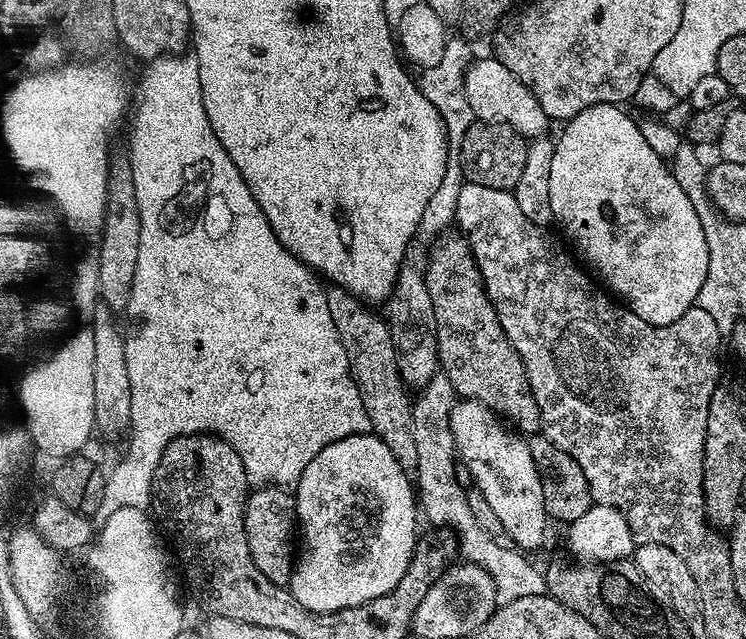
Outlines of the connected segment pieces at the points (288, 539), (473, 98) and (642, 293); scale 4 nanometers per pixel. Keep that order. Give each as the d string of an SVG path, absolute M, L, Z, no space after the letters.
M260 486L249 491L248 501L244 504L244 525L254 566L258 566L258 570L262 570L262 574L266 574L270 582L291 585L294 541L298 536L295 495L284 486Z
M495 58L477 59L464 73L464 89L477 120L491 124L505 124L526 138L540 138L550 127L548 115L542 110L538 98L502 62Z
M601 103L598 106L590 106L586 110L582 110L563 125L564 133L561 134L560 140L555 141L554 162L550 162L550 210L553 221L557 225L560 223L561 230L572 239L571 247L573 249L576 247L584 255L583 263L597 277L600 275L609 284L607 287L623 301L629 310L638 314L638 318L642 318L648 324L666 326L670 322L678 322L678 318L682 318L682 314L686 314L686 310L690 310L695 305L698 292L706 281L710 254L707 253L706 237L703 233L702 223L698 222L697 211L694 210L693 203L687 198L686 192L682 190L681 186L678 186L678 182L672 176L671 167L650 148L650 142L642 136L639 123L635 119L632 121L623 112L624 110L623 107L615 104Z

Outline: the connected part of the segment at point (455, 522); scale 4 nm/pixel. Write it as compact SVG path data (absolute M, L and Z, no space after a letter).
M450 382L440 388L425 388L415 397L412 406L414 418L414 442L418 449L416 463L415 487L418 489L418 504L422 509L422 516L433 524L436 530L451 530L458 537L458 552L467 563L477 564L489 574L496 587L497 601L509 604L514 598L543 597L548 591L548 584L544 581L544 572L536 569L527 560L525 553L512 548L498 546L498 542L490 539L474 522L474 510L470 510L468 493L465 485L460 485L456 477L458 468L458 453L454 442L454 430L450 426L452 407L458 399L454 390L448 392Z

